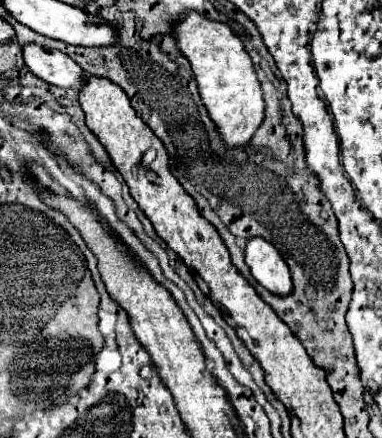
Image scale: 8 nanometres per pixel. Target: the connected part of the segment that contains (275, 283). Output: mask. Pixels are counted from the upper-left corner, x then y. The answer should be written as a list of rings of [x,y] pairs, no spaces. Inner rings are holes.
[[[256,237],[246,243],[246,265],[250,267],[254,279],[272,295],[288,297],[292,293],[288,265],[284,263],[276,247],[272,247],[268,241]]]

